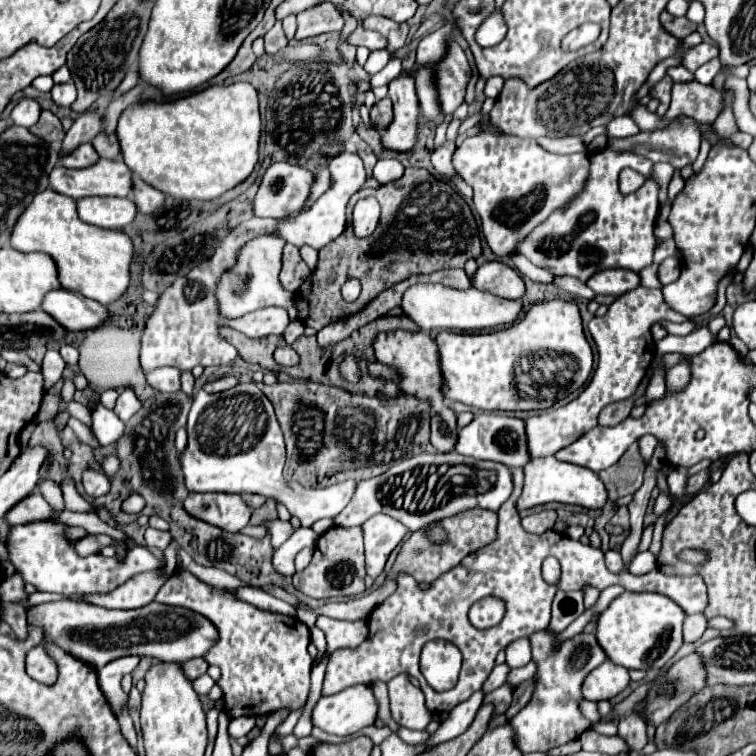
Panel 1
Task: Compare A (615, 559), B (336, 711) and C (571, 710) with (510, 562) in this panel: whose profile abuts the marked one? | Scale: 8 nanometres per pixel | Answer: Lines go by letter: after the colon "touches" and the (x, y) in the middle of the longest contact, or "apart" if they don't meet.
A: touches (609, 569)
B: touches (347, 687)
C: touches (537, 631)

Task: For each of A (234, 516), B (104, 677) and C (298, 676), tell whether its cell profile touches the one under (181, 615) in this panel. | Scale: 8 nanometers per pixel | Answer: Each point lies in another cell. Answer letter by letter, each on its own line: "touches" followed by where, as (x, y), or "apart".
A: apart
B: touches (119, 658)
C: touches (197, 613)

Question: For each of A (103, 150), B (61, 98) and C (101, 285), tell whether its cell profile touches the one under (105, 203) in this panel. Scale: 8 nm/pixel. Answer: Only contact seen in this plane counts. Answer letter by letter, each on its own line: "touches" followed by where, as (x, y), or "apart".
A: apart
B: apart
C: touches (90, 223)

